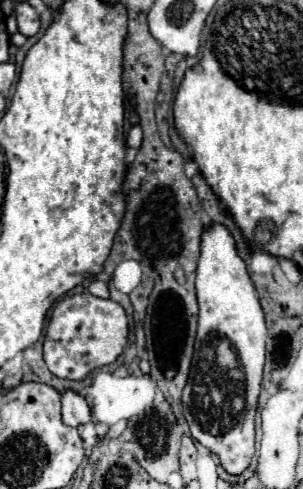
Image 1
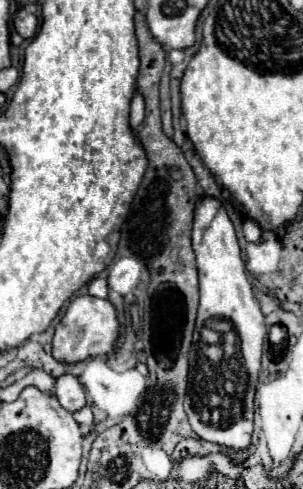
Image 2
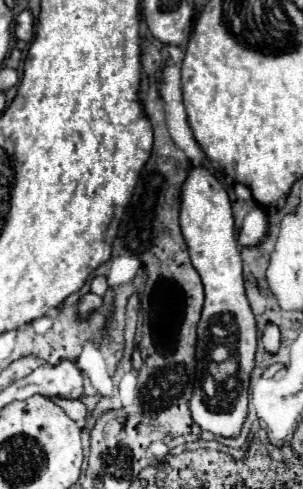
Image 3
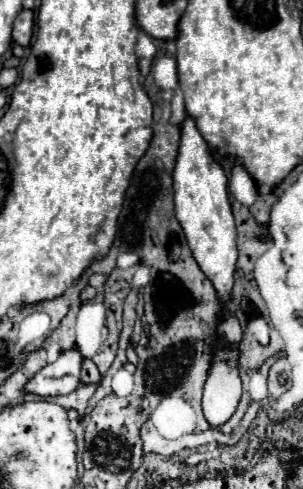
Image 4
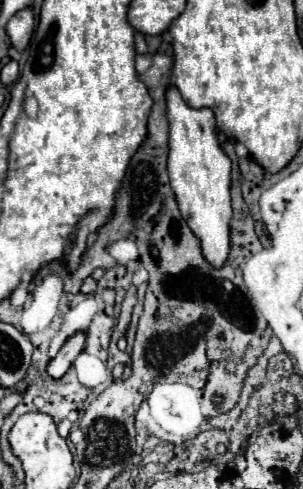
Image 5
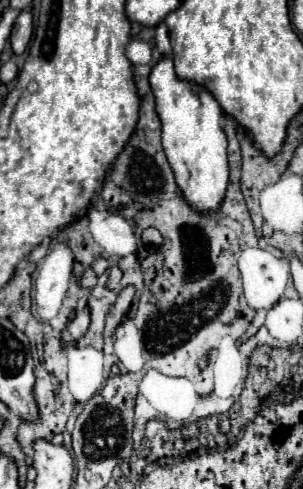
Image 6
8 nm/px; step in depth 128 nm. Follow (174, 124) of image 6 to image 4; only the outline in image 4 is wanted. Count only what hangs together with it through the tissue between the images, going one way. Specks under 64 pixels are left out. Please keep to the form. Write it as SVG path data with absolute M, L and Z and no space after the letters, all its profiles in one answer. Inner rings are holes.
M192 118L184 120L180 152L174 168L174 206L176 220L180 222L188 246L198 262L200 270L210 278L216 288L216 296L220 296L222 304L228 304L232 298L234 286L234 270L238 260L236 250L236 226L228 200L228 178L218 162L210 156L210 148L196 130Z

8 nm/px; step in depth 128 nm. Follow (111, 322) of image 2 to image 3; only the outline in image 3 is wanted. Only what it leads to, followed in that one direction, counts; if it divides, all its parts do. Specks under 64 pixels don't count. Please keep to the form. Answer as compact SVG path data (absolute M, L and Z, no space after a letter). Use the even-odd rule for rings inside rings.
M88 292L88 294L84 294L82 298L80 298L80 302L78 302L78 318L80 320L86 320L88 316L90 316L90 312L94 312L94 310L98 310L102 306L102 298L100 296L96 296L96 294L92 294L92 292Z

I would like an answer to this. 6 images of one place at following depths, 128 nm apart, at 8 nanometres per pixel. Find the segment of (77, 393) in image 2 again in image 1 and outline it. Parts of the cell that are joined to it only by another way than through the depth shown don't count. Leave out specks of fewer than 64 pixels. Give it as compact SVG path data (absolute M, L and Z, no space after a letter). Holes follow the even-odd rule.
M66 390L62 394L62 420L66 426L72 426L72 428L78 428L80 424L88 424L90 422L90 406L86 404L84 396L72 392L72 390Z

